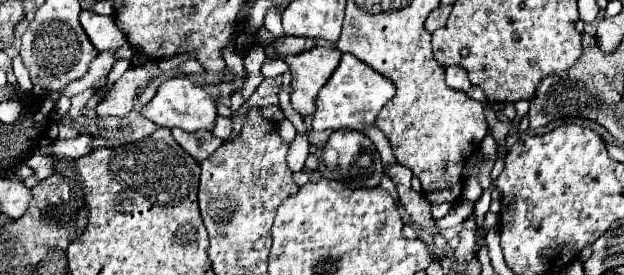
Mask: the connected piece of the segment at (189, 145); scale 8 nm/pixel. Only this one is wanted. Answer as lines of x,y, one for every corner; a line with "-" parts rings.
173,128
171,134
173,134
173,138
177,140
177,144
179,144
191,158
195,158
197,162
209,158
209,156
223,144
219,138
211,136
211,132
193,132
193,134
189,134
189,132
181,130
181,128

